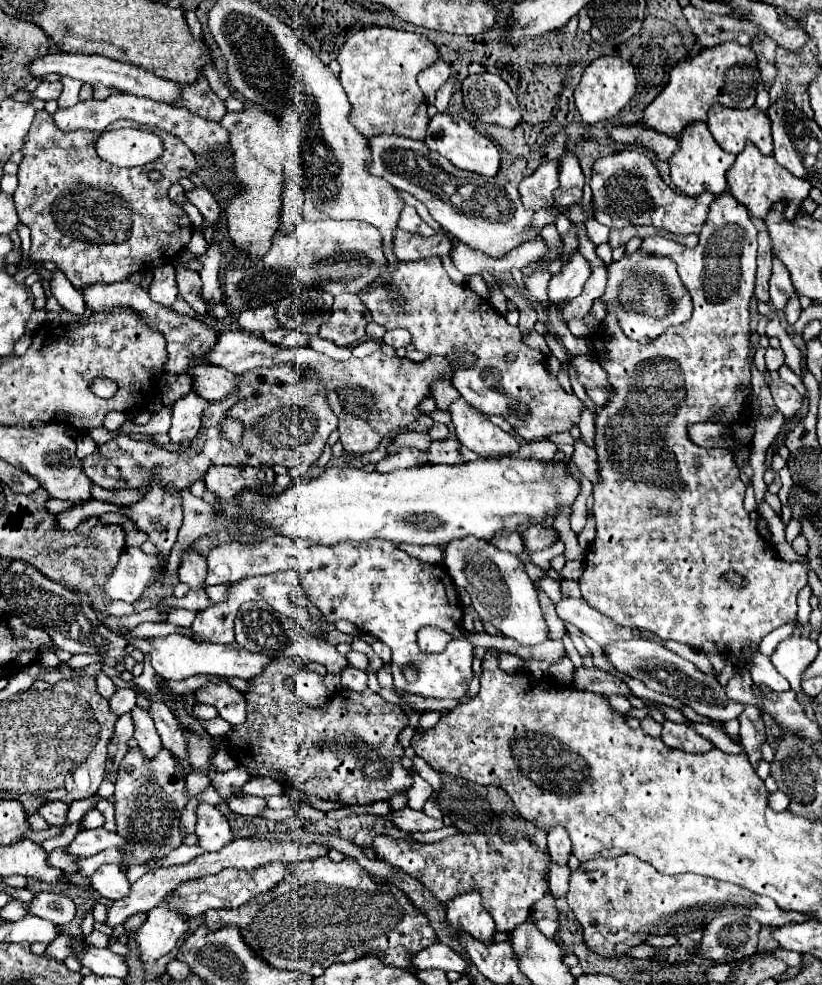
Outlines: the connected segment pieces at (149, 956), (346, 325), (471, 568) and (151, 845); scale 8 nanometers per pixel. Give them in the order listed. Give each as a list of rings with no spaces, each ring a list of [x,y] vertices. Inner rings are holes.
[[[168,901],[148,911],[144,927],[140,927],[140,931],[136,931],[134,935],[142,963],[152,963],[170,953],[182,933],[188,929],[188,919],[174,911],[168,911],[166,903]]]
[[[336,295],[332,317],[320,327],[320,337],[330,339],[336,345],[352,347],[366,335],[366,325],[372,321],[370,311],[360,305],[356,295]]]
[[[458,539],[446,545],[444,567],[452,581],[470,593],[472,607],[484,623],[494,625],[504,637],[512,637],[520,645],[538,645],[546,641],[548,627],[540,611],[538,593],[524,571],[524,563],[516,555],[498,551],[482,539]]]
[[[140,747],[130,749],[118,769],[114,799],[118,825],[116,833],[126,839],[126,845],[118,849],[122,853],[124,871],[128,871],[132,865],[164,859],[172,849],[182,845],[186,835],[180,829],[180,817],[190,797],[170,749],[162,747],[152,759],[146,759]]]

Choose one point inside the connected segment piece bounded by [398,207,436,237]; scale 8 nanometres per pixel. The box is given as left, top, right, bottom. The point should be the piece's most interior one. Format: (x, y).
(409, 220)

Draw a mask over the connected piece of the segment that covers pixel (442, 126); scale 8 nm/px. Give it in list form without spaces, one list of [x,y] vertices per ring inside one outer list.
[[[436,113],[428,123],[424,143],[432,151],[438,151],[452,165],[456,165],[458,169],[464,169],[464,171],[494,177],[498,167],[500,167],[500,153],[498,153],[496,145],[490,139],[486,139],[484,135],[480,135],[478,131],[474,131],[462,117],[454,117],[454,115],[448,115],[448,113]]]

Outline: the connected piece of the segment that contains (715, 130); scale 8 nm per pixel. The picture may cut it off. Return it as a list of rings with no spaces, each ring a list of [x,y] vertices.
[[[720,103],[708,111],[708,129],[716,143],[734,155],[744,149],[746,141],[752,141],[764,155],[772,153],[770,119],[760,107],[730,109]]]

